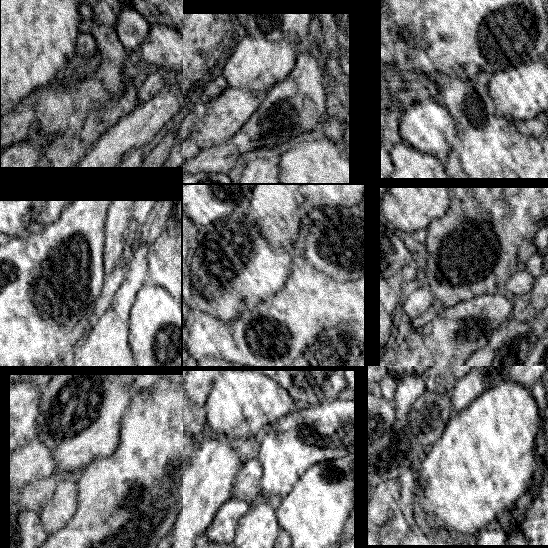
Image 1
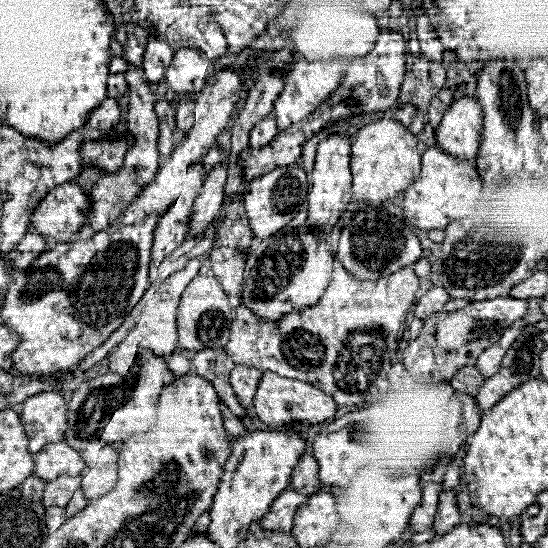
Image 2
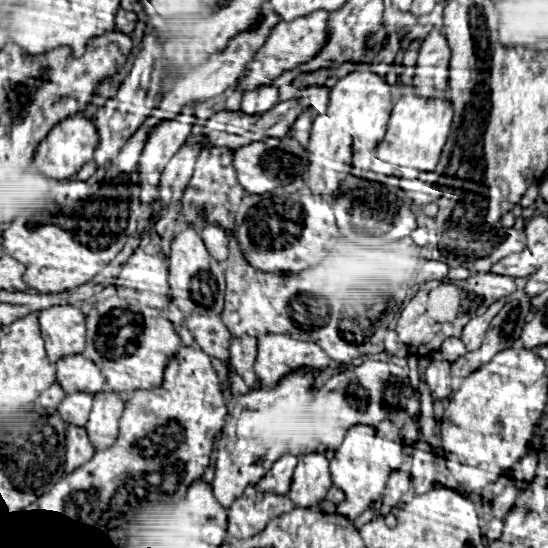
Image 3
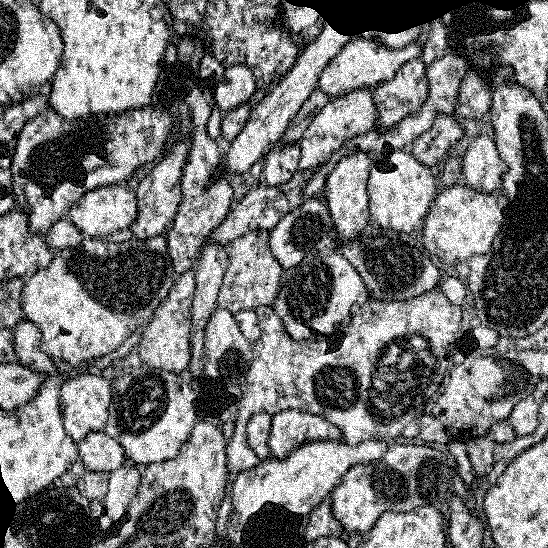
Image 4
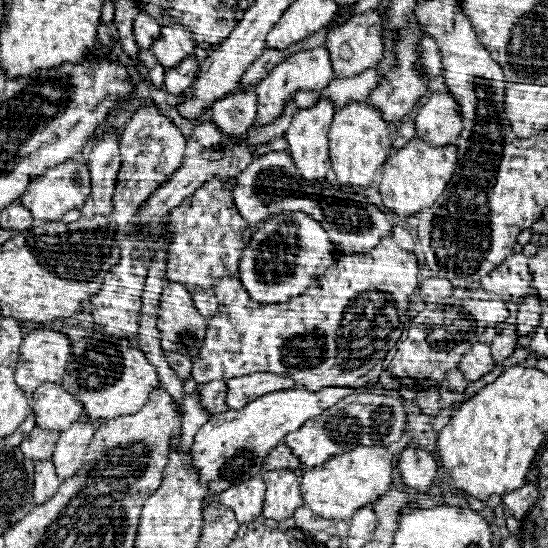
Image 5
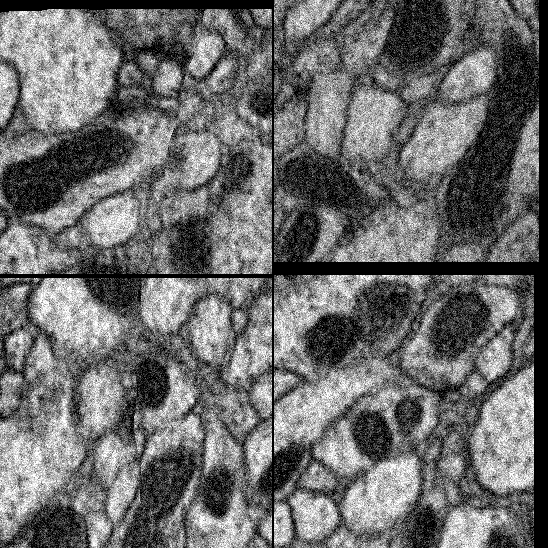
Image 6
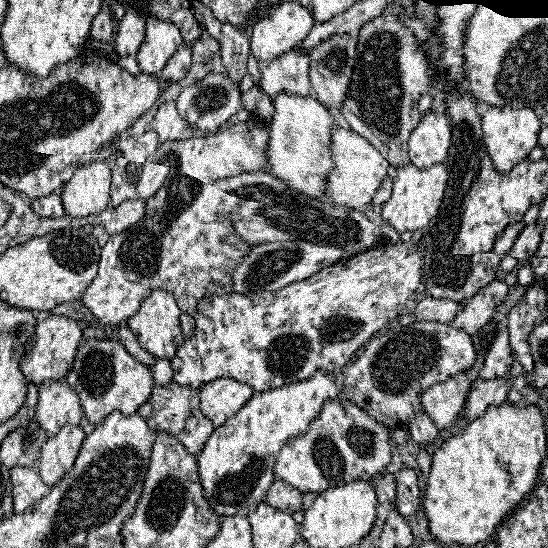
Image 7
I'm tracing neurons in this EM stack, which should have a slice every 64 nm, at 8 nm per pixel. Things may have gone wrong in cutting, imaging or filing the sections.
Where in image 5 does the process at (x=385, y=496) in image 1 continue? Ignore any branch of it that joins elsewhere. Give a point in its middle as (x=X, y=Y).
(x=364, y=525)

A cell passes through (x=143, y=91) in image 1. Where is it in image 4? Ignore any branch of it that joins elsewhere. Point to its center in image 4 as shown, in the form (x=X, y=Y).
(x=233, y=122)

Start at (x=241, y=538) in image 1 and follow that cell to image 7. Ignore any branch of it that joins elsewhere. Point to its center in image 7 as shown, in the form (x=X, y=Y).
(x=274, y=532)

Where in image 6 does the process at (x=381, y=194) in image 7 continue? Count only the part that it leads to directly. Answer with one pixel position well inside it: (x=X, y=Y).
(x=409, y=125)

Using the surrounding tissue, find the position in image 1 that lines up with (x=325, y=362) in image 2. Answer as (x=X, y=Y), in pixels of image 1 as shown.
(x=293, y=350)

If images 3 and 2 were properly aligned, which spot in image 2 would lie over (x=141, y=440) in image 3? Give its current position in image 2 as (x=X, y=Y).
(x=137, y=483)

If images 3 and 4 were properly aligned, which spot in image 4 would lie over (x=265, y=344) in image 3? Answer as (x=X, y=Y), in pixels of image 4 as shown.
(x=283, y=420)

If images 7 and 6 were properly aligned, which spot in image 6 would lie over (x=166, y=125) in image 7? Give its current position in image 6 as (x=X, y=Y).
(x=228, y=123)

